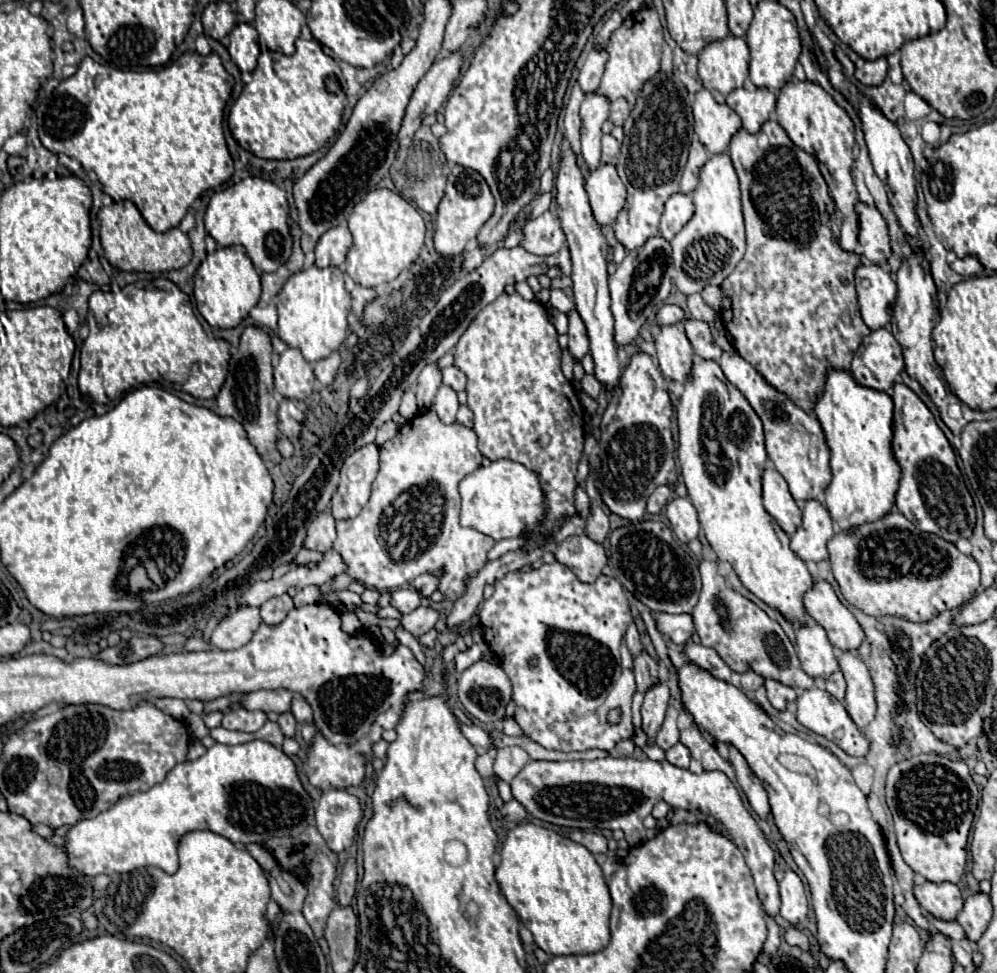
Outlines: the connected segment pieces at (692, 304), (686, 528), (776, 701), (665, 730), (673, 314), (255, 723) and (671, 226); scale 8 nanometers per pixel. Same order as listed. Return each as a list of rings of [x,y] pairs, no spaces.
[[[690,294],[690,296],[688,296],[688,310],[690,310],[692,318],[704,320],[704,322],[708,322],[708,324],[712,324],[712,322],[718,318],[718,312],[716,312],[712,306],[708,306],[708,304],[702,300],[700,294],[694,294],[694,296]]]
[[[674,496],[666,504],[666,516],[670,520],[670,526],[672,526],[674,534],[680,538],[680,542],[686,544],[686,542],[690,542],[698,536],[700,524],[698,524],[696,508],[692,506],[692,502],[688,498]]]
[[[768,678],[764,686],[766,686],[766,690],[768,690],[768,700],[772,702],[772,706],[774,706],[776,710],[784,710],[784,708],[788,706],[788,702],[794,702],[794,700],[796,700],[796,690],[790,688],[790,686],[780,684],[778,680]]]
[[[668,706],[666,720],[660,726],[660,730],[656,734],[656,740],[654,740],[662,750],[668,750],[670,746],[674,746],[678,742],[680,734],[678,734],[678,728],[676,728],[676,718],[678,718],[678,710],[672,708],[672,706]]]
[[[666,304],[666,306],[662,306],[662,310],[658,310],[658,316],[656,316],[656,320],[658,320],[658,324],[660,324],[660,326],[682,322],[682,320],[684,320],[684,310],[682,310],[680,306]]]
[[[236,708],[236,710],[230,710],[224,714],[222,726],[226,730],[238,730],[238,732],[252,734],[252,732],[258,732],[266,720],[268,720],[268,716],[264,712],[250,712],[244,708]]]
[[[672,194],[666,202],[662,222],[660,222],[660,234],[664,240],[672,240],[682,226],[692,218],[694,214],[694,204],[688,194]]]

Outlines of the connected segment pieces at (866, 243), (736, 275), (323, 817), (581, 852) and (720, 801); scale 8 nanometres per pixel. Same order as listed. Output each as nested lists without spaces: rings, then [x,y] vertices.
[[[856,202],[854,206],[858,214],[858,244],[864,248],[864,256],[870,262],[884,264],[890,256],[888,244],[888,228],[876,206],[868,206],[864,202]]]
[[[770,122],[762,128],[762,132],[770,138],[768,146],[762,148],[758,144],[758,136],[750,134],[748,130],[740,128],[732,140],[730,140],[730,148],[728,154],[732,158],[732,164],[736,168],[736,174],[740,178],[740,190],[742,190],[742,208],[744,208],[744,222],[746,222],[746,254],[744,258],[738,262],[738,266],[734,268],[734,272],[722,282],[722,294],[724,294],[724,308],[722,308],[722,322],[726,326],[726,330],[734,336],[734,348],[736,352],[750,362],[764,378],[768,384],[772,384],[774,388],[778,388],[780,392],[788,394],[788,398],[792,398],[792,402],[796,406],[800,406],[806,412],[812,412],[812,406],[816,402],[816,394],[820,394],[820,386],[824,384],[824,374],[830,368],[850,368],[852,356],[856,352],[856,346],[860,346],[860,338],[864,338],[864,334],[868,334],[868,326],[864,326],[862,318],[860,318],[860,310],[856,306],[856,290],[854,290],[854,270],[856,266],[860,266],[860,258],[854,252],[844,252],[838,246],[838,238],[840,238],[840,224],[832,222],[832,210],[834,208],[834,200],[828,194],[828,186],[818,170],[818,162],[814,156],[806,154],[804,150],[800,150],[790,138],[788,134],[782,130],[782,126]]]
[[[326,790],[316,808],[316,826],[328,848],[336,854],[348,850],[364,816],[360,800],[346,790]]]
[[[518,824],[516,828],[508,830],[500,856],[502,862],[496,868],[494,878],[502,894],[506,896],[508,904],[520,916],[522,924],[532,932],[538,948],[542,948],[550,956],[568,956],[568,954],[592,954],[608,946],[610,942],[608,916],[612,908],[612,898],[602,878],[600,866],[582,844],[576,844],[570,838],[556,834],[554,830],[536,824]]]
[[[596,758],[596,760],[564,760],[564,762],[528,762],[518,776],[510,782],[512,796],[538,820],[566,826],[566,828],[610,828],[624,830],[630,846],[638,846],[642,838],[642,820],[652,812],[658,798],[670,806],[684,810],[702,810],[726,826],[726,832],[736,842],[746,858],[746,866],[752,870],[758,898],[768,912],[776,916],[780,912],[778,882],[774,878],[774,850],[766,842],[764,832],[756,824],[754,816],[744,806],[738,790],[722,772],[692,774],[690,770],[672,766],[670,762],[634,760],[634,758]]]

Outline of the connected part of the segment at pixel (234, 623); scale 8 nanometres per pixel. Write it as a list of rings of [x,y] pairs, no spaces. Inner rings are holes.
[[[244,606],[214,628],[208,644],[218,650],[236,650],[254,636],[260,624],[260,610],[254,606]]]

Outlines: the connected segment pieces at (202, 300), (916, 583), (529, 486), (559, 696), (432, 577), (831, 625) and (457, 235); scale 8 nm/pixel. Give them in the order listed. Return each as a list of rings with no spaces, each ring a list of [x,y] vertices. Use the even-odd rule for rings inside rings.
[[[236,246],[218,248],[208,254],[194,274],[194,300],[198,312],[214,328],[232,328],[238,326],[250,312],[250,308],[260,298],[260,274],[256,272],[246,250]]]
[[[890,510],[876,522],[834,534],[828,542],[830,564],[844,598],[870,616],[902,616],[926,622],[942,610],[966,604],[980,586],[980,566],[962,554],[952,542],[922,532],[898,510]]]
[[[496,460],[488,468],[480,466],[460,482],[462,510],[460,524],[474,528],[494,540],[516,538],[524,530],[536,530],[544,518],[544,492],[536,474],[512,460]]]
[[[552,562],[542,564],[538,570],[506,574],[494,588],[492,598],[484,600],[480,608],[480,624],[486,644],[498,656],[512,682],[512,700],[516,704],[514,720],[520,724],[522,732],[546,750],[560,752],[584,752],[588,748],[612,750],[616,742],[632,738],[630,704],[636,682],[633,657],[624,640],[632,614],[620,582],[616,578],[598,576],[596,582],[584,584],[568,566]],[[530,656],[538,658],[536,668],[528,668]],[[614,708],[622,712],[620,722],[608,724],[608,712]]]
[[[422,574],[422,576],[418,576],[412,584],[414,584],[414,588],[416,588],[420,594],[424,594],[426,598],[430,598],[430,594],[438,590],[440,576],[436,576],[436,574]]]
[[[814,578],[812,588],[804,594],[804,610],[810,618],[814,618],[826,632],[828,632],[828,640],[838,648],[838,650],[856,650],[864,638],[864,632],[860,628],[860,624],[856,622],[856,618],[852,616],[852,612],[838,600],[836,590],[832,588],[832,584],[824,578]]]
[[[452,166],[446,182],[446,194],[438,206],[436,214],[436,232],[434,232],[434,248],[442,256],[458,256],[464,246],[476,238],[478,230],[486,224],[486,220],[494,212],[494,198],[486,180],[470,168]]]

